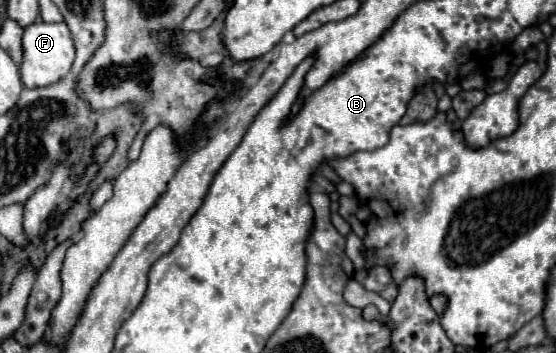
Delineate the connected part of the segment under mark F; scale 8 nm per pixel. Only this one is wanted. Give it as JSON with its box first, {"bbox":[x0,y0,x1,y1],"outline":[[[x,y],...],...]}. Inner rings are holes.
{"bbox":[20,21,74,89],"outline":[[[44,21],[32,23],[30,27],[24,29],[22,49],[24,49],[24,57],[20,63],[20,79],[28,89],[48,87],[52,83],[58,83],[68,75],[74,61],[72,37],[64,23],[44,23]]]}

